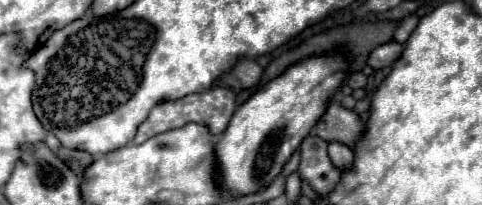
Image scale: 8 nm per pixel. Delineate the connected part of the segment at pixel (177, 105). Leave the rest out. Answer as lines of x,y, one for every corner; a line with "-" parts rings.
214,85
206,93
194,93
194,95
182,97
178,101
166,101
166,103
156,105
150,111
148,119
138,127
138,133
134,137
134,143
144,143
146,139
158,135
160,131
184,127
186,123
200,123
200,125
208,127
212,135
220,135
220,133
224,133
224,129
226,129
230,117
234,115
234,111
236,111
236,95
234,95
234,91
232,89
226,89
226,87

